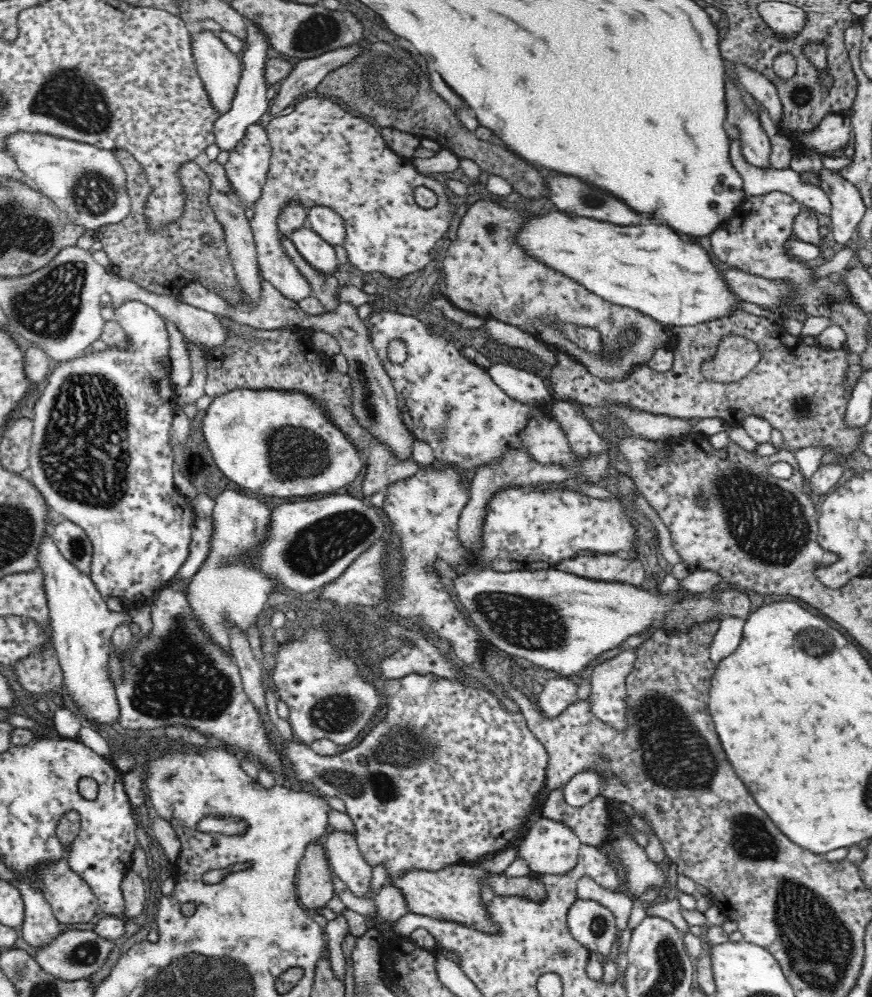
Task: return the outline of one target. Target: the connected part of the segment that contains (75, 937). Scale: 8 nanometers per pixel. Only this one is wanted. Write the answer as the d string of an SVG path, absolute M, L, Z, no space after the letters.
M71 930L58 933L50 942L36 947L34 958L40 968L50 976L75 981L98 972L98 968L106 962L112 947L112 940L106 940L93 930Z

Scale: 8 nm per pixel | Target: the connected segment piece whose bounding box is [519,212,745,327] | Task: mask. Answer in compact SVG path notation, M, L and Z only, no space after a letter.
M556 212L530 222L519 238L525 252L532 252L542 262L578 280L601 299L642 312L666 325L694 326L745 312L740 295L730 287L723 271L714 264L706 248L694 240L682 238L670 225L646 224L620 228L616 224L604 224L592 218L568 218Z

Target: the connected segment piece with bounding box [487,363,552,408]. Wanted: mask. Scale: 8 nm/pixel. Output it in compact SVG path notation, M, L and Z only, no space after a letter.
M499 363L487 369L489 376L500 390L512 400L526 406L542 406L551 402L552 396L540 378L512 366Z

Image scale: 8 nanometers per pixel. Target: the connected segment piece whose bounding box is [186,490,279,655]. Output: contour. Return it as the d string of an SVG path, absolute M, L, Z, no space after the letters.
M226 490L214 499L216 499L216 506L211 515L214 523L212 548L200 570L190 579L186 597L188 603L192 605L192 610L196 611L200 623L204 625L204 629L212 635L212 639L222 649L226 649L232 655L227 632L223 628L223 620L234 621L246 633L248 623L256 623L256 616L262 612L262 608L266 607L272 587L274 591L279 588L277 584L273 584L269 578L253 568L249 562L237 560L240 553L249 551L263 539L272 510L266 508L262 502L252 500L244 494L236 494L232 490Z

